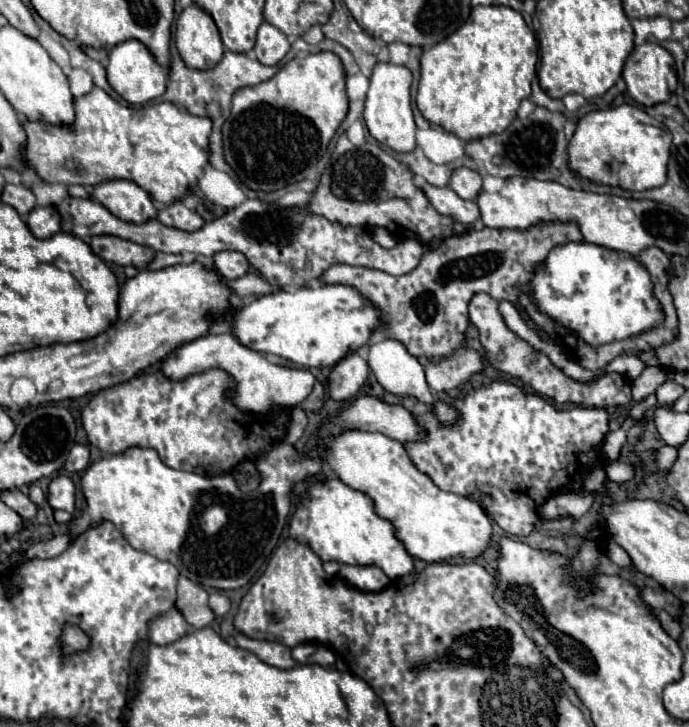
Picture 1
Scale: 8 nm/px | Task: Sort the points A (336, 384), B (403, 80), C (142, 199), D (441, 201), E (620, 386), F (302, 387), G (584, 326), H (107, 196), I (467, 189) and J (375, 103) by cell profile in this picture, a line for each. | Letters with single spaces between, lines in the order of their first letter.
A
B J
C H
D
E
F
G
I

